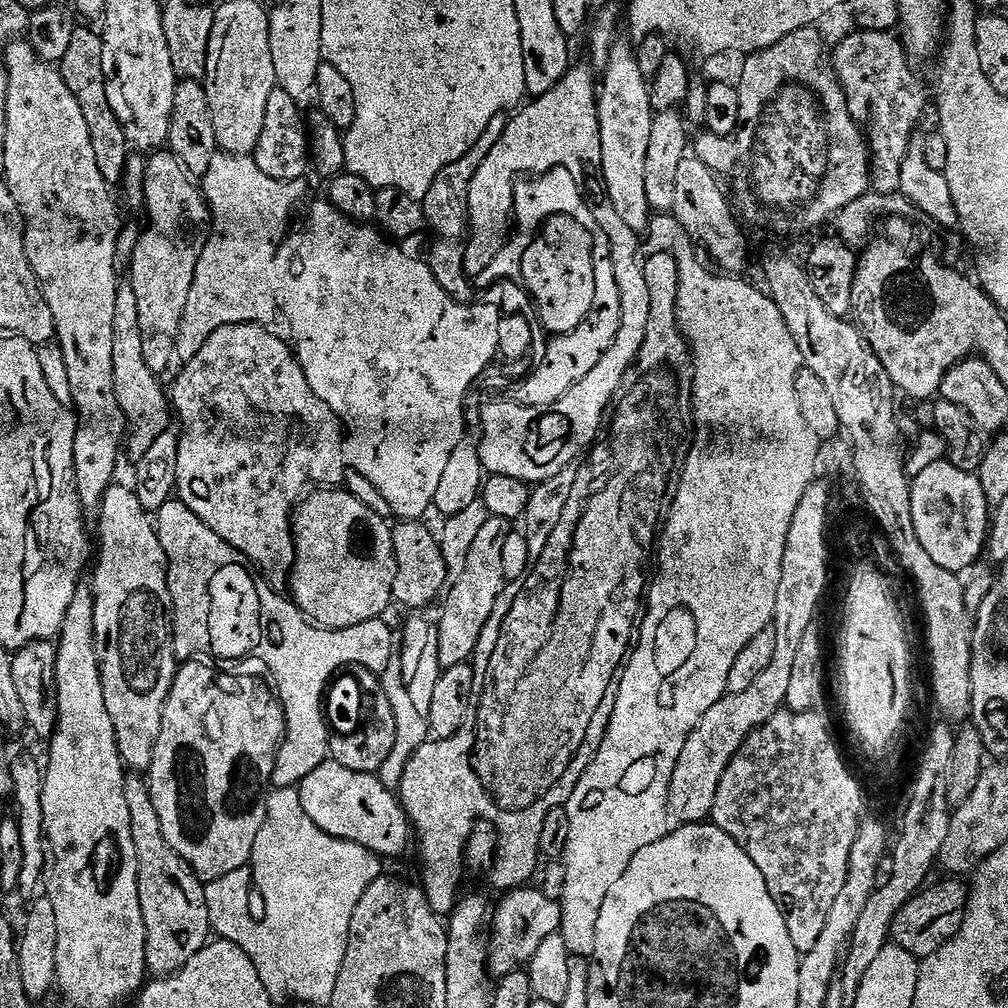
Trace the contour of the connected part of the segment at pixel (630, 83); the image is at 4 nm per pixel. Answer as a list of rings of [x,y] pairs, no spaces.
[[[617,39],[608,51],[608,63],[603,65],[604,80],[598,84],[598,118],[602,138],[602,170],[604,188],[608,191],[614,210],[622,222],[638,234],[647,233],[648,223],[654,215],[650,202],[646,202],[646,150],[650,150],[652,129],[652,103],[650,80],[643,76],[636,57],[637,49]]]

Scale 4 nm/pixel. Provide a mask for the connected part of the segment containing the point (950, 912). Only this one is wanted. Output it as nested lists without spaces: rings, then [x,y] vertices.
[[[948,878],[945,884],[933,883],[912,897],[912,901],[899,912],[892,924],[892,938],[908,953],[917,958],[934,954],[946,942],[950,942],[958,934],[968,909],[969,889],[959,884],[959,879]]]

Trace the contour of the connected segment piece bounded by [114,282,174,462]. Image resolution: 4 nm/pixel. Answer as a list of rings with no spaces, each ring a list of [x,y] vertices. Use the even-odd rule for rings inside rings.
[[[120,282],[116,286],[116,301],[114,302],[114,390],[118,390],[118,402],[122,406],[124,411],[124,419],[126,421],[126,452],[132,455],[133,461],[142,459],[143,455],[146,454],[150,446],[153,446],[154,442],[157,441],[163,432],[170,428],[170,425],[174,420],[174,409],[170,403],[169,393],[166,388],[160,385],[161,377],[157,373],[150,370],[150,366],[146,366],[146,354],[142,354],[142,326],[140,325],[140,319],[138,318],[138,294],[134,294],[134,286],[131,282]]]

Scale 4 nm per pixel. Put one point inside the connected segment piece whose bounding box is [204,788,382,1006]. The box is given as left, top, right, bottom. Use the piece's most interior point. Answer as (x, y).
(312, 882)

